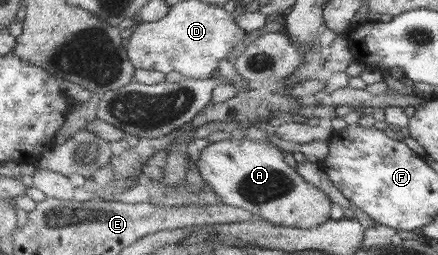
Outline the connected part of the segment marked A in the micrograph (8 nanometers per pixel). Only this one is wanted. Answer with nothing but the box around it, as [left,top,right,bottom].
[197,133,331,229]

